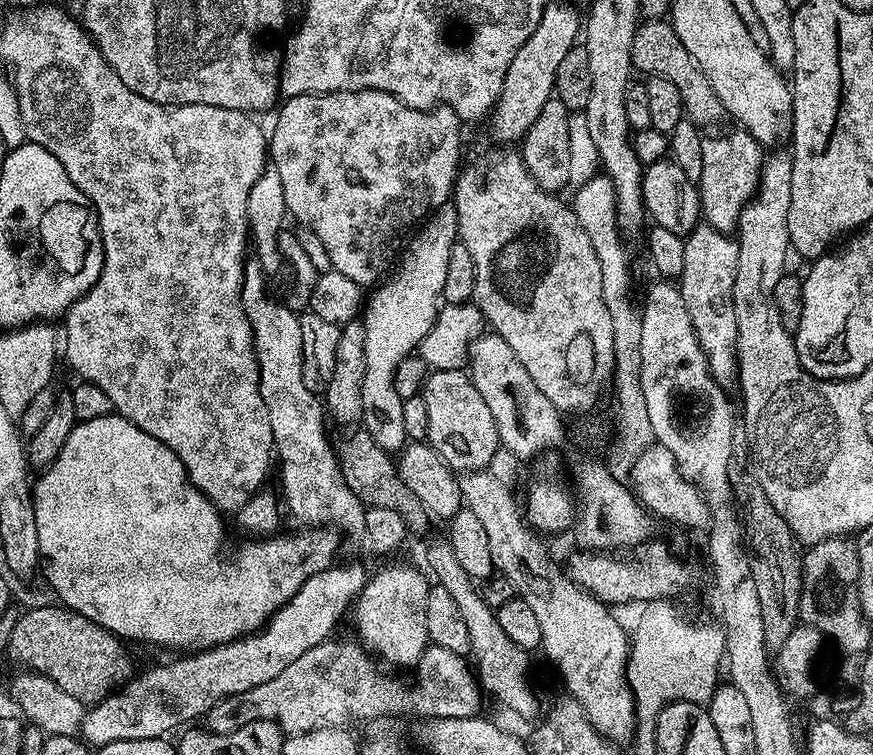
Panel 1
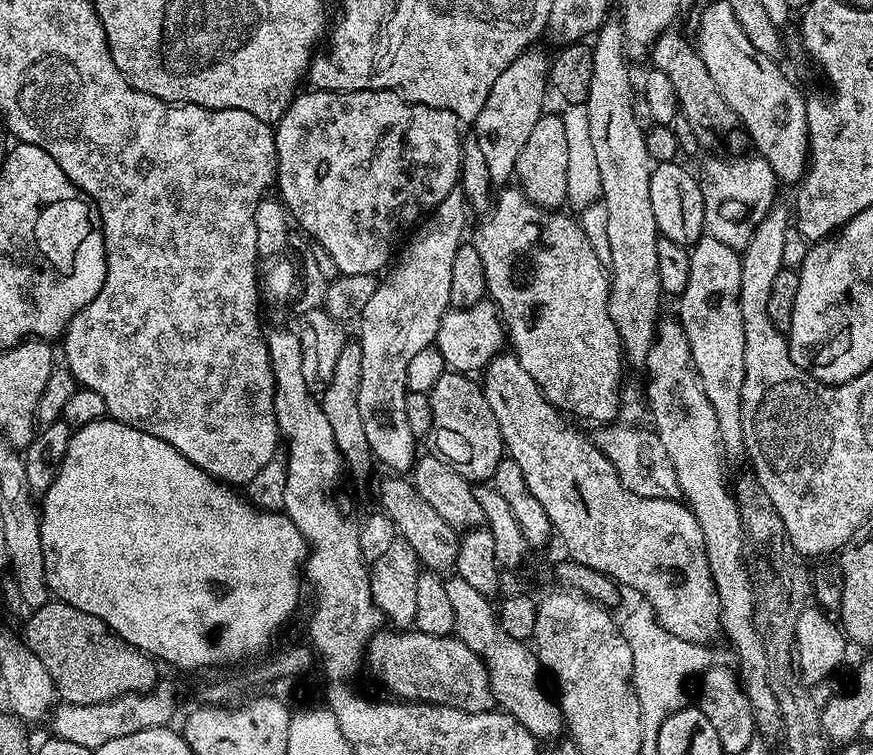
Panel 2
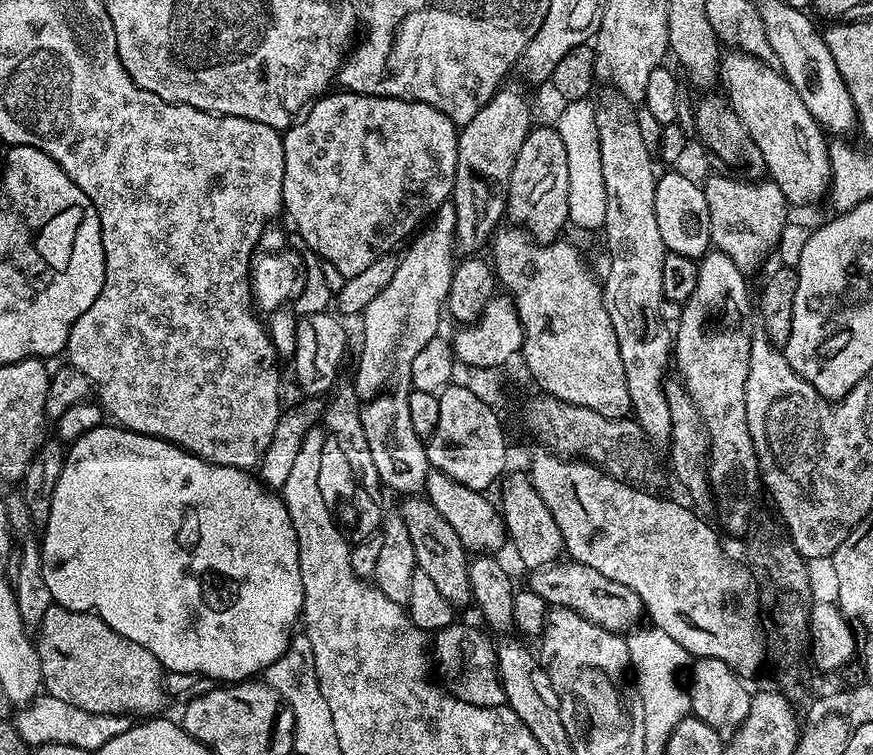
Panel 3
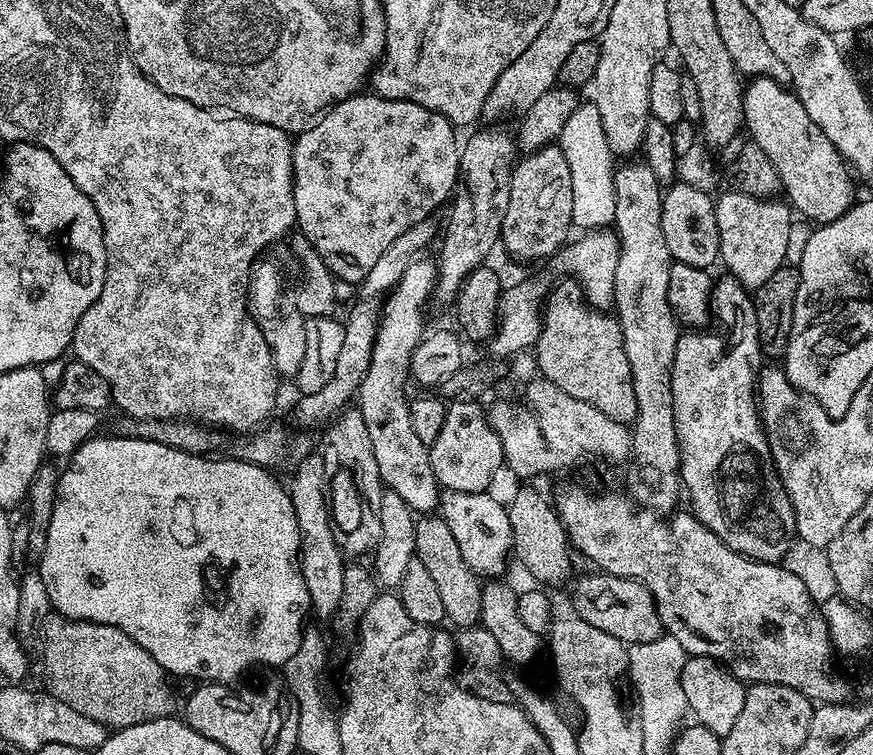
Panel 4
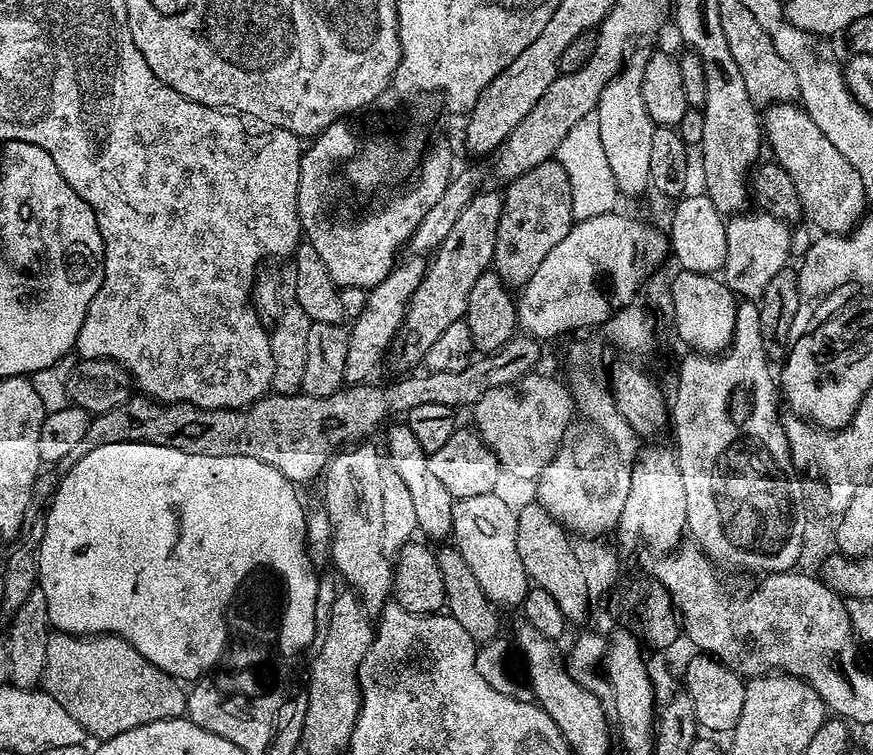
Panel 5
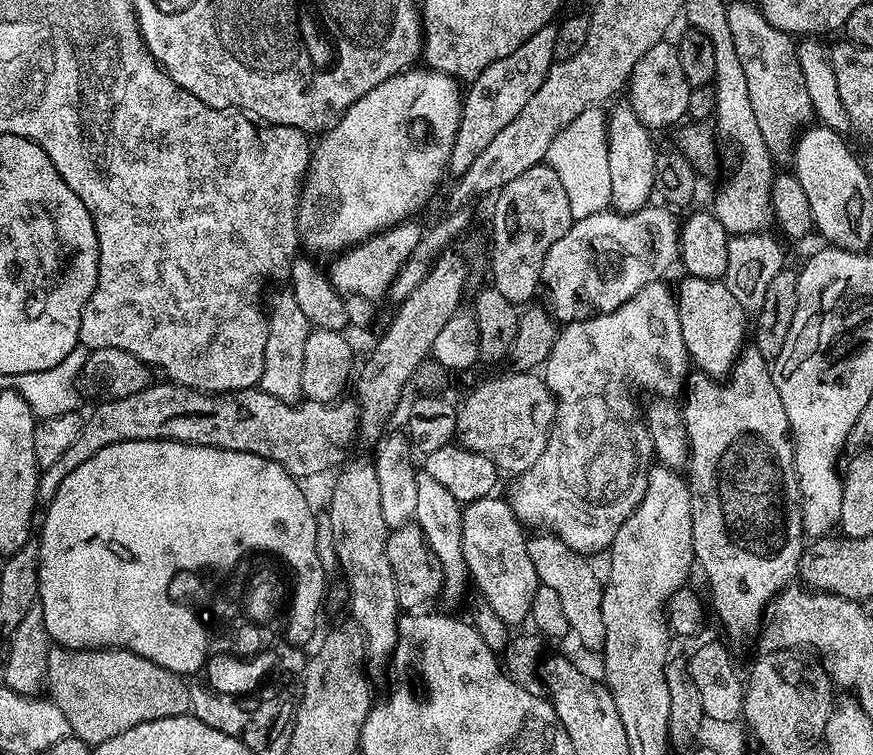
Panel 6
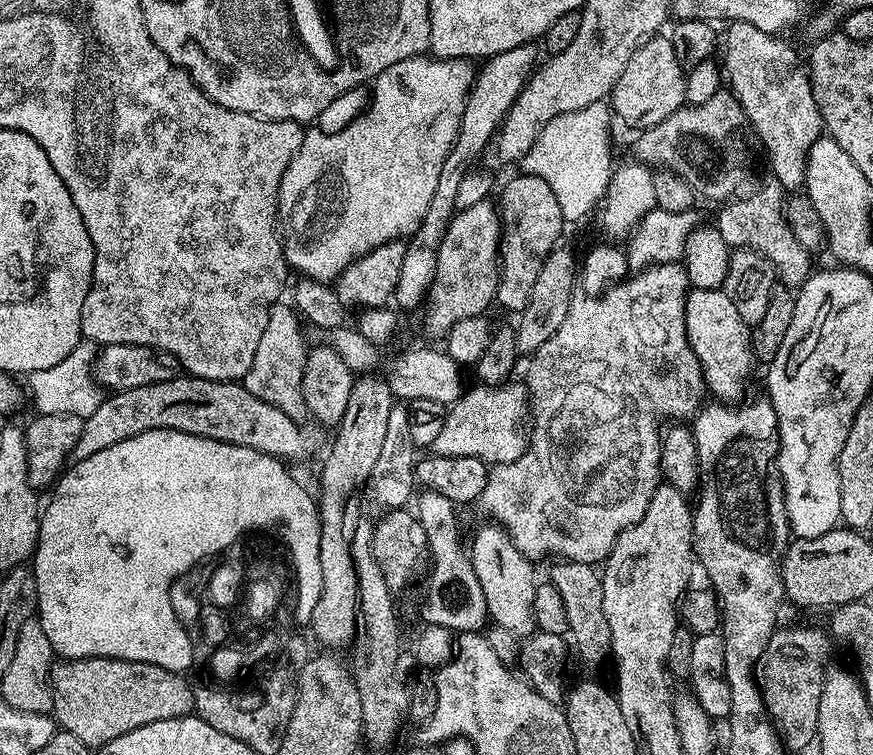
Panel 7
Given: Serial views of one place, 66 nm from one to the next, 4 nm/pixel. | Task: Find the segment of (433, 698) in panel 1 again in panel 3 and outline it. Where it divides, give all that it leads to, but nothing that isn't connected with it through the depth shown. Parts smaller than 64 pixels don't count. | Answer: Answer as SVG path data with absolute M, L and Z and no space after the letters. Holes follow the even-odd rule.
M453 622L436 632L432 638L432 658L440 672L439 679L449 695L470 706L483 708L505 707L503 688L500 685L496 647L493 637L479 627Z

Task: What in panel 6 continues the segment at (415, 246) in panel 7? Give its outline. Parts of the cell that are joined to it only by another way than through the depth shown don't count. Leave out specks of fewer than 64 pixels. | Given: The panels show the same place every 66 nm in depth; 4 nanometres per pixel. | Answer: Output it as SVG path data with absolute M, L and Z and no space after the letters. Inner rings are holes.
M555 23L547 24L545 28L538 30L538 34L526 38L526 42L522 42L522 46L514 50L514 54L496 64L491 64L467 85L460 105L458 134L454 134L454 146L450 150L446 169L449 177L459 178L466 173L478 154L486 149L496 134L501 133L514 118L518 117L526 102L542 86L543 79L556 60L554 54L556 30Z

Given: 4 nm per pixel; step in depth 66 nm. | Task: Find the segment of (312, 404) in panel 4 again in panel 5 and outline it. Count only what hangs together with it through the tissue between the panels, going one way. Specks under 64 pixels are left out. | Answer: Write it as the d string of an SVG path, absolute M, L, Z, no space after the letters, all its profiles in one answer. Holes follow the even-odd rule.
M410 254L405 258L407 259L401 259L392 267L390 274L386 274L386 278L382 278L382 282L378 282L378 286L367 289L368 297L362 307L362 312L351 321L348 328L348 349L346 350L346 370L344 371L345 385L365 383L370 377L368 375L379 366L384 351L386 351L386 356L397 339L410 298L414 294L414 290L418 290L429 262L427 255L414 256Z

